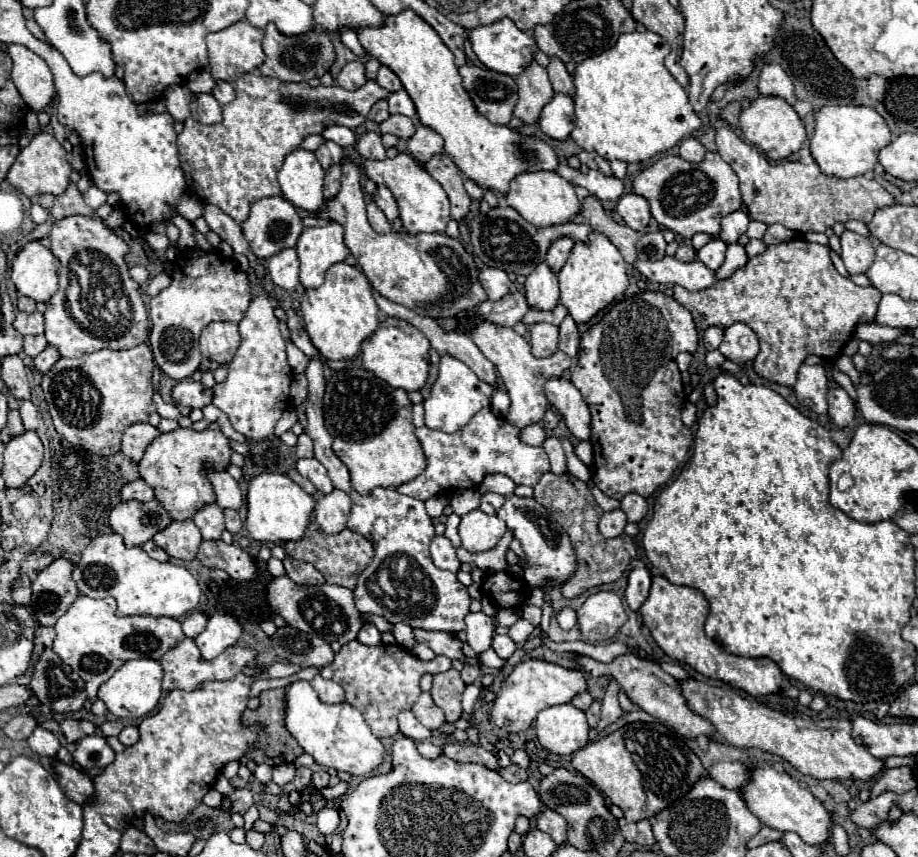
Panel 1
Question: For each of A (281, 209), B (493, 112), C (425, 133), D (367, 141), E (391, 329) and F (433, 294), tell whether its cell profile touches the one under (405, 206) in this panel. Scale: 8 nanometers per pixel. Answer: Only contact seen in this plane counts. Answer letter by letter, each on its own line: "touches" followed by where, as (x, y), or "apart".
A: apart
B: apart
C: touches (415, 159)
D: touches (375, 159)
E: apart
F: touches (423, 232)

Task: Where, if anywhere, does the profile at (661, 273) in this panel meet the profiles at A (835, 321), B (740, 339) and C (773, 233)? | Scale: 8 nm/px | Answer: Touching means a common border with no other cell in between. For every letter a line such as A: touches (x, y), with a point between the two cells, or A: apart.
A: touches (692, 290)
B: apart
C: apart

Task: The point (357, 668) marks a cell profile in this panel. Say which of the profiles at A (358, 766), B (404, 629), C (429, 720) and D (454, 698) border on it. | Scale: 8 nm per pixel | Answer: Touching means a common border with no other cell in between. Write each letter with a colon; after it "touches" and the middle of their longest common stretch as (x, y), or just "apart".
A: touches (363, 719)
B: touches (404, 647)
C: touches (415, 701)
D: touches (442, 672)

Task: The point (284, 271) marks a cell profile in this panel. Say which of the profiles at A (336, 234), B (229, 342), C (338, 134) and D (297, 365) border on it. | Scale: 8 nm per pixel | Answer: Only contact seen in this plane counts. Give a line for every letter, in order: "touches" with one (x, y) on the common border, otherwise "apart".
A: touches (299, 264)
B: apart
C: apart
D: apart

